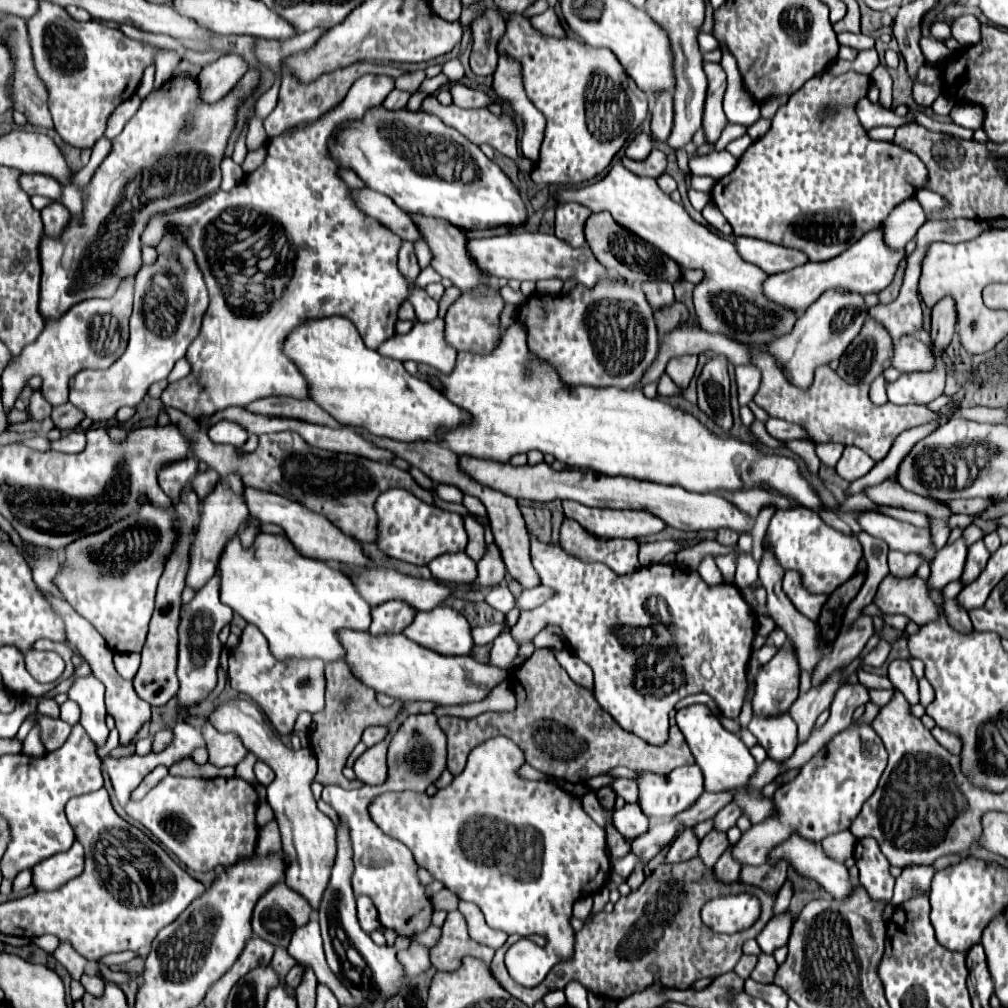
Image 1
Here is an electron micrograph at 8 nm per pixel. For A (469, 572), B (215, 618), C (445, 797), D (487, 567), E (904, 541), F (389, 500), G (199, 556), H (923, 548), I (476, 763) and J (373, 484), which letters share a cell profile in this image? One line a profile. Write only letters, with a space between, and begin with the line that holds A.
A
B
C I
D
E H
F
G
J

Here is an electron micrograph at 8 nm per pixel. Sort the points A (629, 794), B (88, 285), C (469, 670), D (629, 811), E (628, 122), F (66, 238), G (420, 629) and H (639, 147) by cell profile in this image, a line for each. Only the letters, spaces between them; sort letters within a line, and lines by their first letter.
A
B F
C
D
E
G
H

